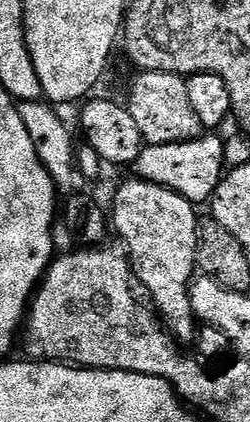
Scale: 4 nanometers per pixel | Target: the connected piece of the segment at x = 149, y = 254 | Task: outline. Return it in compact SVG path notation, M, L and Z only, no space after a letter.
M127 180L115 192L113 228L123 235L134 279L147 287L150 303L180 342L194 341L197 336L197 317L191 305L191 282L199 264L200 217L195 212L196 205L181 194L149 180Z

